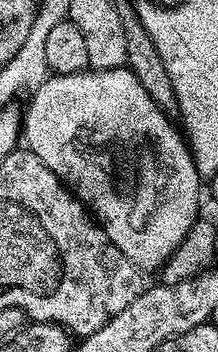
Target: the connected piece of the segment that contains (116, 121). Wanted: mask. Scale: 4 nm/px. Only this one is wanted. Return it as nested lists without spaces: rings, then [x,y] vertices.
[[[88,68],[79,74],[51,74],[33,91],[30,98],[31,103],[28,104],[27,110],[25,106],[21,131],[26,149],[32,150],[37,156],[37,160],[41,160],[41,164],[45,164],[45,168],[49,168],[49,172],[56,174],[67,189],[87,207],[88,211],[97,216],[98,225],[103,227],[109,240],[113,244],[117,244],[117,248],[121,248],[121,252],[135,267],[143,272],[146,270],[158,271],[167,261],[167,257],[175,251],[177,244],[185,238],[189,228],[200,217],[199,182],[201,183],[201,175],[195,166],[195,156],[184,135],[180,131],[180,135],[175,131],[169,115],[156,104],[153,96],[149,96],[149,92],[145,92],[145,88],[141,88],[137,76],[133,76],[133,72],[126,68],[122,70],[92,70]]]

